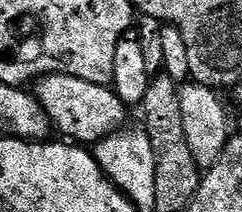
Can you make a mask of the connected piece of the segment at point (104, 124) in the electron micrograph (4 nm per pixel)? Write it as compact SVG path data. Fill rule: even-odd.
M65 74L43 76L36 84L36 97L48 114L51 125L63 132L63 137L82 146L99 144L105 136L111 136L127 123L128 105L118 97L113 87L84 82L84 78L72 78Z

